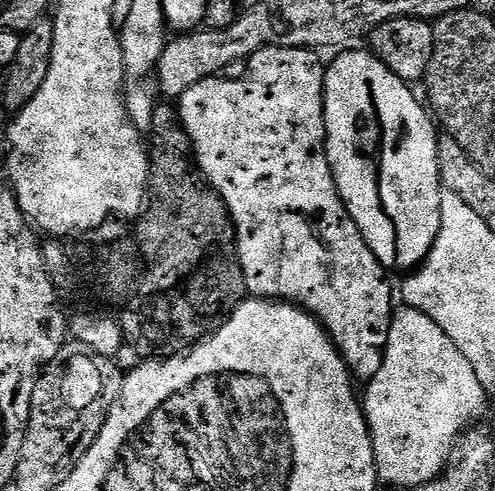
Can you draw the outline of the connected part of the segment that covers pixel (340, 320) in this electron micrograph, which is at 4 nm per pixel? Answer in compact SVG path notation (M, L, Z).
M269 45L266 49L260 49L246 62L245 71L241 77L232 77L229 81L223 81L223 76L208 77L205 81L194 83L181 97L178 98L180 111L180 124L188 132L188 138L192 141L194 160L207 184L215 189L216 193L226 203L228 213L232 217L232 224L236 226L236 246L240 256L242 275L246 279L248 293L256 299L271 299L291 303L306 313L312 314L321 325L324 332L336 344L348 370L353 378L362 379L367 383L373 375L382 367L384 348L390 335L390 323L394 312L392 305L392 293L394 297L394 285L388 282L389 274L380 266L374 251L362 239L354 219L348 214L344 206L344 200L340 198L338 187L334 183L332 168L328 162L328 156L324 150L324 71L325 66L315 52L311 49L284 49L281 45Z

